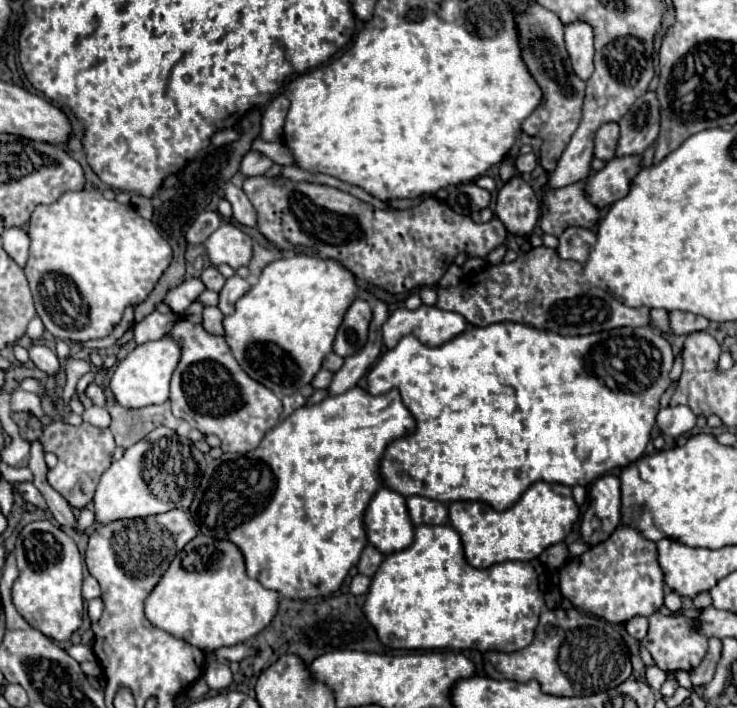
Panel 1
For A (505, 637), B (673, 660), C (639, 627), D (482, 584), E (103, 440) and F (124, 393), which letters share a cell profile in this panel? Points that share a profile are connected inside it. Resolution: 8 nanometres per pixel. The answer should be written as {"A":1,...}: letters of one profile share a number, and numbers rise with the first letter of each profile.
{"A":1,"B":2,"C":3,"D":1,"E":4,"F":5}

